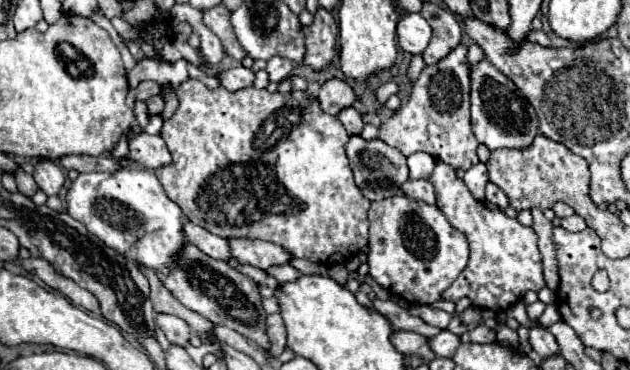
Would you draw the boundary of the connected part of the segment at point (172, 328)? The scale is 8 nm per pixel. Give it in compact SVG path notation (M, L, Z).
M160 313L160 315L156 315L156 323L164 331L168 341L172 341L174 345L180 345L180 347L188 345L188 341L190 341L190 327L182 319L178 319L174 315Z

